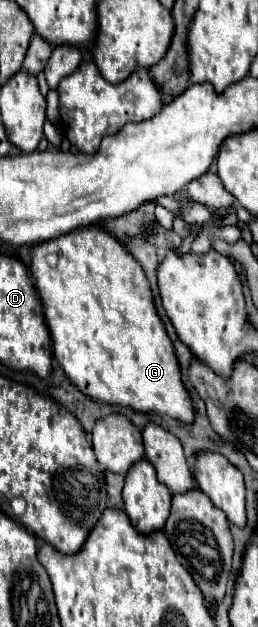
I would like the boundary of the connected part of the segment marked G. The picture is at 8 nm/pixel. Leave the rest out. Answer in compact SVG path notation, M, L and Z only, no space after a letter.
M80 227L67 234L48 239L32 249L32 275L44 303L54 357L68 379L88 397L100 403L130 407L142 413L166 413L176 421L192 423L194 403L180 375L174 345L156 313L150 283L140 263L128 249L104 229Z

